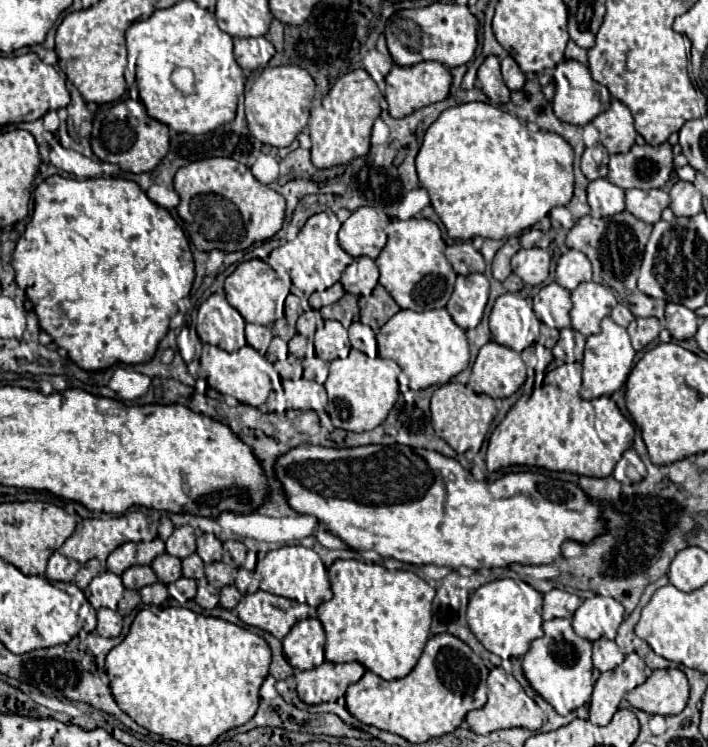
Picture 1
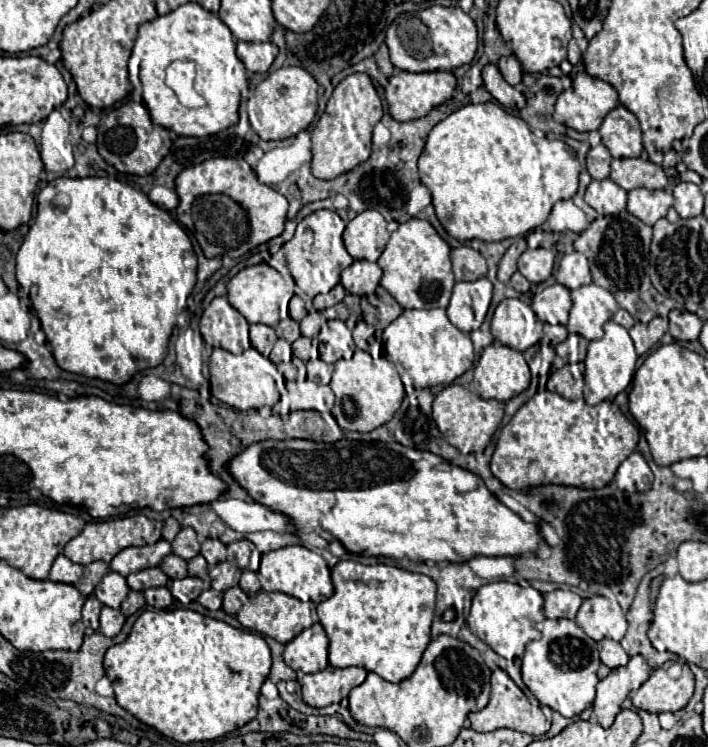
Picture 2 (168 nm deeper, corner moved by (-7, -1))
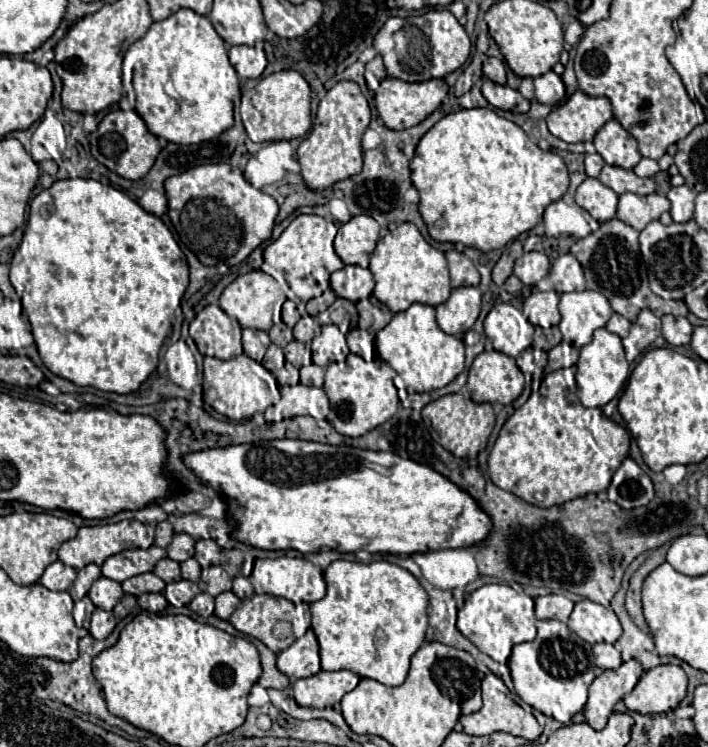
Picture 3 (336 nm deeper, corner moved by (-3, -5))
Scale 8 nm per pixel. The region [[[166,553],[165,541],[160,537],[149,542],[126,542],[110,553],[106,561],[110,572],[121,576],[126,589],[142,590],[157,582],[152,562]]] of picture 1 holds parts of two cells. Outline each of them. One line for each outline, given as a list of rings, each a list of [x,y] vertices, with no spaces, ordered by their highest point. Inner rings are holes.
[[[160,537],[149,542],[126,542],[110,553],[107,568],[114,574],[124,574],[131,566],[152,565],[157,556],[166,553],[165,541]]]
[[[151,565],[131,566],[121,574],[121,578],[126,589],[138,591],[157,582],[156,573],[152,571]]]

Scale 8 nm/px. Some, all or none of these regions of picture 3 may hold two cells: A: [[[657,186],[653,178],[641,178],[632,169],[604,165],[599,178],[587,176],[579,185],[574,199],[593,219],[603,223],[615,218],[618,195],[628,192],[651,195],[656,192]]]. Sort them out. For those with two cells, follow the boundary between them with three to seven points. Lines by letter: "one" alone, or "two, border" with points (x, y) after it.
A: two, border (598, 180), (608, 186), (617, 196)

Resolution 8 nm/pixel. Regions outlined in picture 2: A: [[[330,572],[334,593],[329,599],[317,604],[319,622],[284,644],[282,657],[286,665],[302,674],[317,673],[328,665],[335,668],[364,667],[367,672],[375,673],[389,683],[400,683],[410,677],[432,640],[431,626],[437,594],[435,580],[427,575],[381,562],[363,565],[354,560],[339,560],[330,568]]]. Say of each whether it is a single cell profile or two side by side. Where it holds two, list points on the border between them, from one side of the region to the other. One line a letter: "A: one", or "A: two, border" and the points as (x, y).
A: two, border (319, 622), (328, 639), (327, 659), (329, 664)

